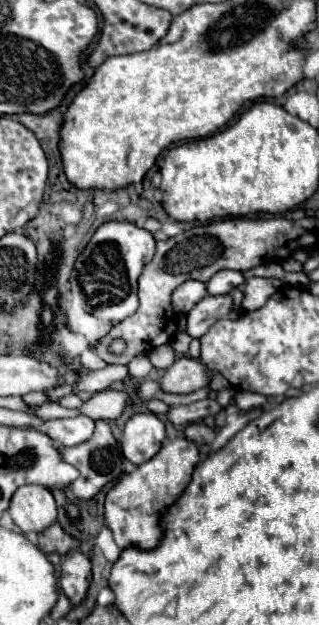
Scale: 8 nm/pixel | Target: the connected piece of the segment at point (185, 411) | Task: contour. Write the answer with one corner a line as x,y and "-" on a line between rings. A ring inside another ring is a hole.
207,397
203,401
191,403
191,405
171,405
167,417
173,425
179,427
179,425
189,425
189,423
203,421
205,417
217,415
219,411
221,411
221,405
213,397

